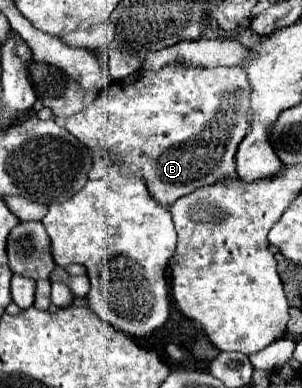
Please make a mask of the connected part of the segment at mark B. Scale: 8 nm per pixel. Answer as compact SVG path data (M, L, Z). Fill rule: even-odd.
M163 68L159 72L137 70L123 80L115 80L99 94L91 106L65 120L65 128L85 146L101 146L107 154L123 160L125 172L141 172L151 196L165 206L183 198L197 188L211 186L225 178L237 178L235 152L247 136L249 122L247 74L243 68Z

